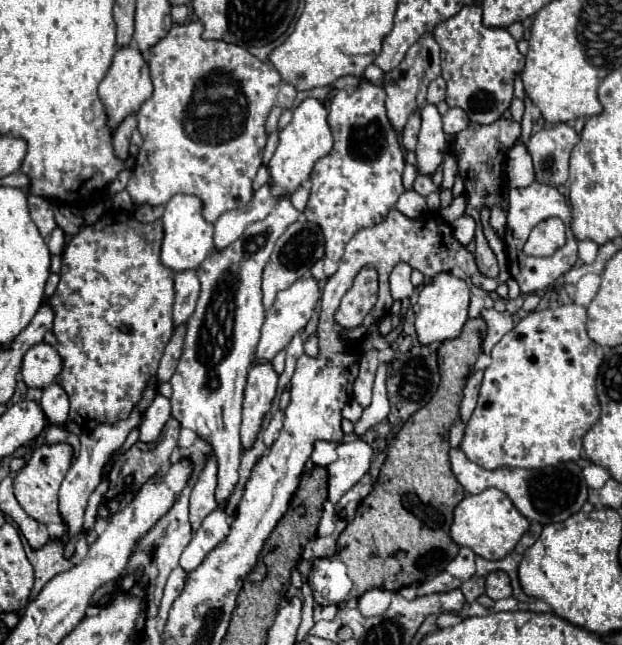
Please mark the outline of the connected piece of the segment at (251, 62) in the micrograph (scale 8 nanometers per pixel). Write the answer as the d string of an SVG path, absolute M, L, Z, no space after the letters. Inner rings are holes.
M199 21L173 25L167 37L145 55L155 91L137 112L143 145L136 156L127 191L135 205L147 203L153 207L165 205L175 193L195 195L203 203L205 221L215 223L219 215L245 207L253 197L251 185L267 143L265 121L275 105L281 75L269 63L251 55L245 47L225 41L205 41L201 35L203 25Z

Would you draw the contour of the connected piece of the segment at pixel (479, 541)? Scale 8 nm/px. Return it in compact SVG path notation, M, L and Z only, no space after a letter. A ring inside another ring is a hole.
M491 487L477 495L465 495L465 499L455 507L455 519L451 527L451 537L457 545L473 549L483 559L497 561L513 551L521 535L529 529L529 519L515 509L511 499L503 491ZM499 527L509 527L509 539Z

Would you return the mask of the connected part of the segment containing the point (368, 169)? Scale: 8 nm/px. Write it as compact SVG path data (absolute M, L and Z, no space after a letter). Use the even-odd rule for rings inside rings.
M365 77L359 81L351 95L341 89L331 99L327 121L333 131L335 145L327 157L317 161L311 173L311 195L303 213L307 219L317 221L317 225L321 225L321 231L325 233L325 257L331 261L339 261L343 257L345 245L359 229L383 221L385 213L389 213L389 209L395 207L399 195L405 191L401 183L405 159L399 145L399 137L385 115L385 89L381 85L367 81Z

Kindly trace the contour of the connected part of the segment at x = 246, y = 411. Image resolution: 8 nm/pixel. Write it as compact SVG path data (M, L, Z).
M253 365L249 371L245 399L243 399L243 423L241 423L241 447L251 449L259 431L265 413L271 409L271 403L277 393L277 373L269 365Z

